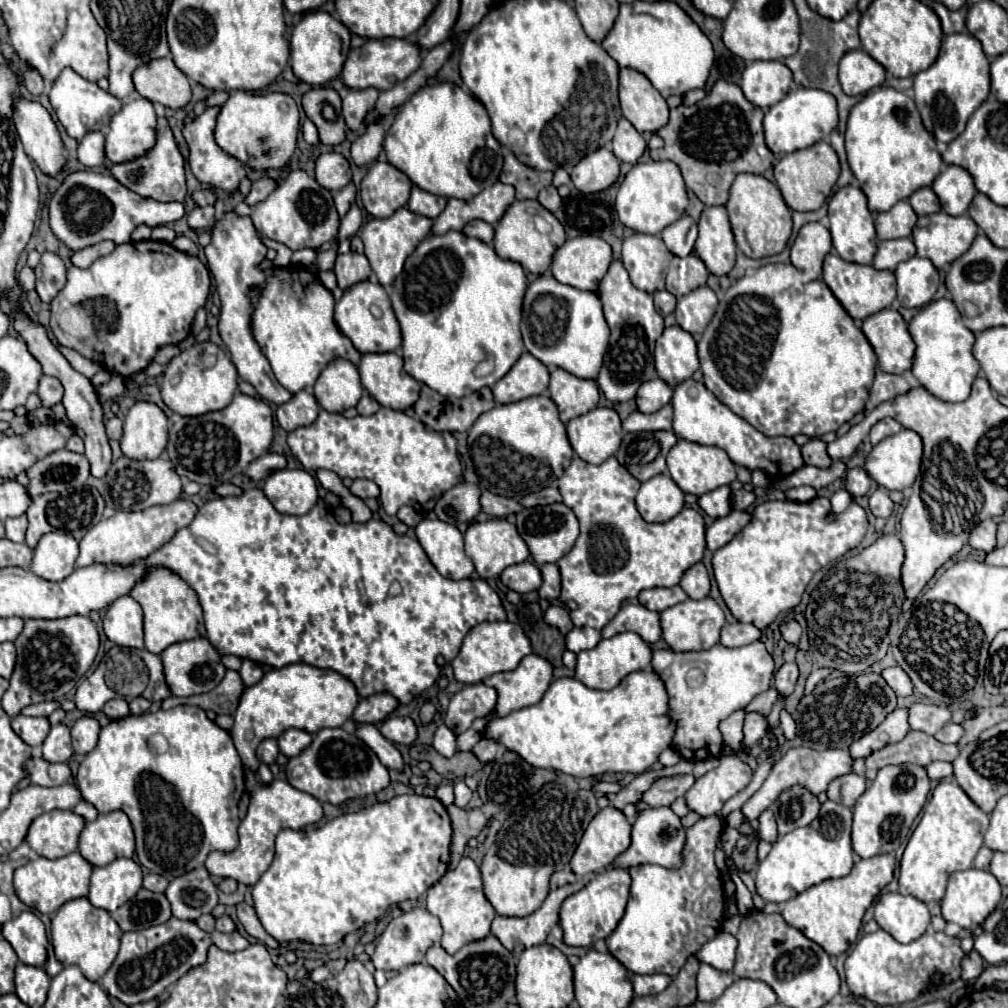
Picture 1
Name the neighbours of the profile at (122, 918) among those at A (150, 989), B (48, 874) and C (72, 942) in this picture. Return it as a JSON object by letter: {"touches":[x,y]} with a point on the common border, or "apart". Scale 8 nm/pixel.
{"A":{"touches":[148,927]},"B":"apart","C":{"touches":[116,922]}}

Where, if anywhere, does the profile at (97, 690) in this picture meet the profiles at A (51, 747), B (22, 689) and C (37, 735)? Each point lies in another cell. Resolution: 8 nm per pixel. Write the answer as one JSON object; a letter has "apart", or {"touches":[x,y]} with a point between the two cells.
{"A":"apart","B":{"touches":[78,684]},"C":"apart"}

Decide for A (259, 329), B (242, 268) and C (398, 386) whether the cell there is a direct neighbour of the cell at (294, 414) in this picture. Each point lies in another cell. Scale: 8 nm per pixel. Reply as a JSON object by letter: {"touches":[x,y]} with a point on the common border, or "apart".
{"A":{"touches":[302,389]},"B":{"touches":[286,401]},"C":"apart"}

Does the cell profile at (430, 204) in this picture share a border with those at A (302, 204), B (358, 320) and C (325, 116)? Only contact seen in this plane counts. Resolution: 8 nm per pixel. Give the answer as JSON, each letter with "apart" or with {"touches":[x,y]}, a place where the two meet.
{"A":"apart","B":"apart","C":"apart"}

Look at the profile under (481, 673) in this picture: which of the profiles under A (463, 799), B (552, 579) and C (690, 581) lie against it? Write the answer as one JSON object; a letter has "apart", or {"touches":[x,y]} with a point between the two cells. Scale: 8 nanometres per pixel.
{"A":"apart","B":"apart","C":"apart"}

